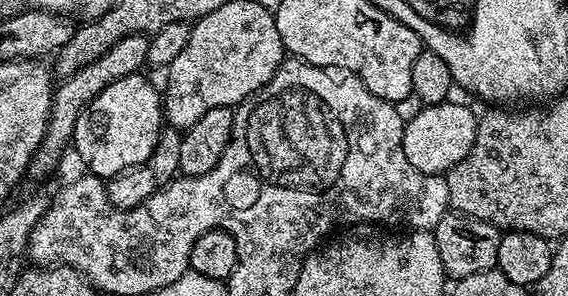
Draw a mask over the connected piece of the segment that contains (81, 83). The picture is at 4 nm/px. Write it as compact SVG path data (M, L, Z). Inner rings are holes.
M132 33L119 39L119 43L107 47L107 51L103 51L103 55L99 55L99 59L95 59L95 63L87 63L87 67L79 67L79 71L75 71L75 75L64 78L54 88L47 131L43 135L41 146L35 151L33 162L29 165L29 173L32 176L41 177L56 167L65 145L67 149L73 140L73 128L79 115L89 106L89 102L95 99L95 95L99 95L99 91L103 91L103 87L111 87L111 83L115 83L115 79L123 79L132 73L140 73L146 68L149 40L150 38L143 33Z

